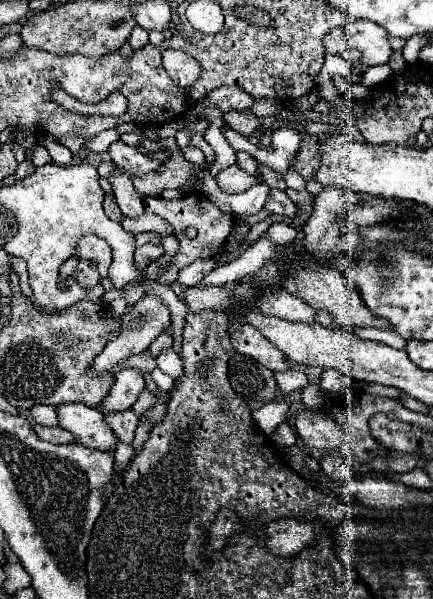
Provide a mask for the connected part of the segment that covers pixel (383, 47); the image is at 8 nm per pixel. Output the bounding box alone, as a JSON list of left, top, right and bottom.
[344,20,392,70]

